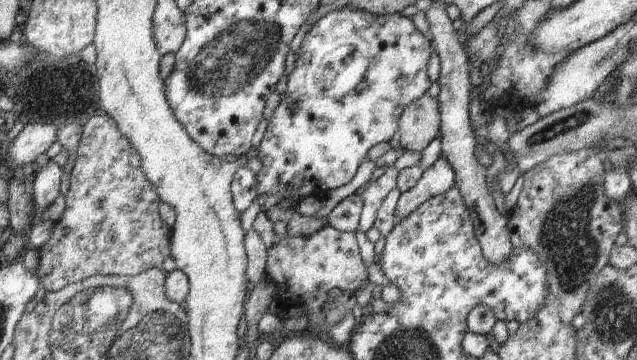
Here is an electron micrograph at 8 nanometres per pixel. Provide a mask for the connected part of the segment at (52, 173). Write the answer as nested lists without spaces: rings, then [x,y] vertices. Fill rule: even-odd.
[[[42,160],[42,166],[35,177],[33,200],[34,213],[46,218],[47,207],[60,195],[60,185],[65,177],[64,171],[54,160]]]

